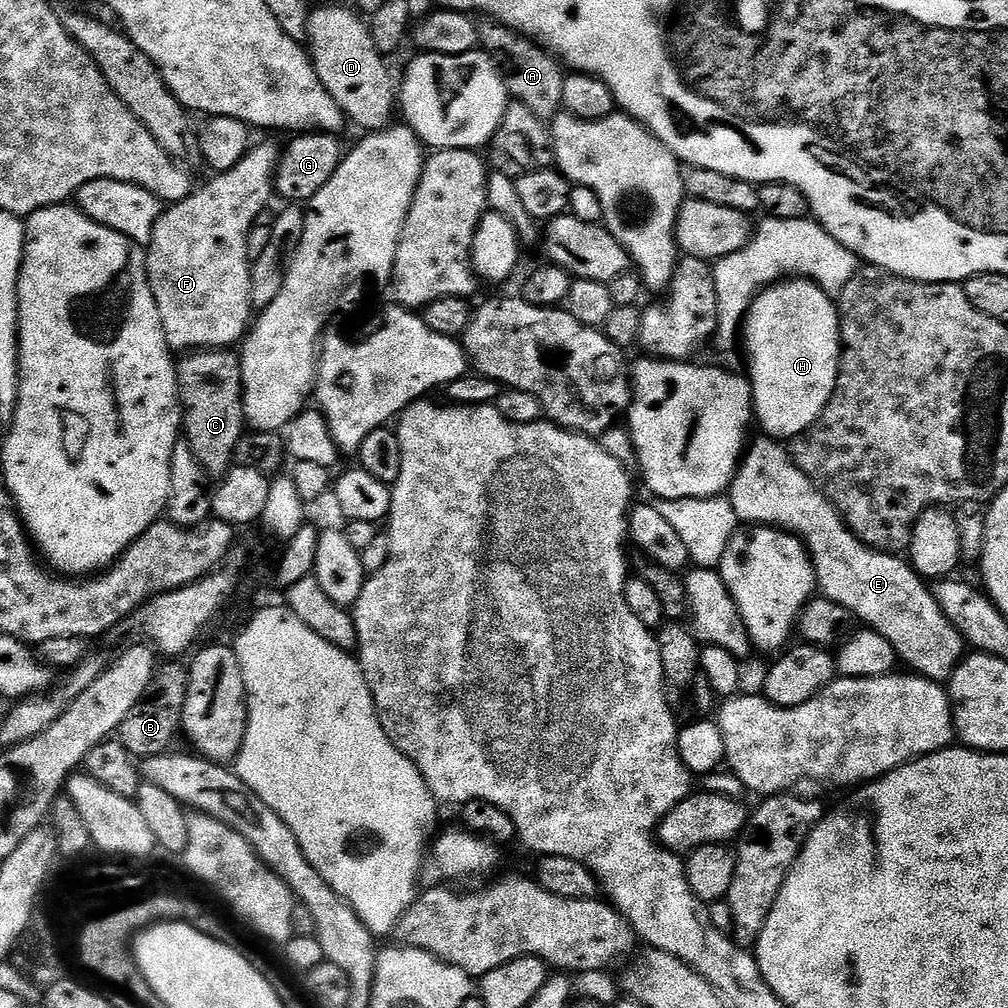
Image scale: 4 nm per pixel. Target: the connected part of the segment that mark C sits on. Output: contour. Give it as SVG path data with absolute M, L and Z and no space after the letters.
M226 348L189 350L179 357L176 381L180 391L183 439L208 475L222 478L234 467L236 447L246 431L239 355Z

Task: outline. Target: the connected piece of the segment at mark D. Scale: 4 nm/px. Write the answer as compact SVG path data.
M336 4L313 7L308 13L307 43L322 86L326 86L351 123L353 120L358 127L365 128L365 133L371 134L393 123L392 111L395 113L398 108L398 84L392 81L384 65L385 57L374 46L372 29L365 17L351 10Z

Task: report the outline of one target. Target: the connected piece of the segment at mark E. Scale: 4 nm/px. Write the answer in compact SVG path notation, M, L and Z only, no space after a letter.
M771 438L763 439L757 444L755 441L745 451L740 468L732 480L730 499L737 521L748 526L778 528L803 540L816 571L819 595L830 602L838 602L838 606L846 606L846 610L850 610L857 621L864 623L865 620L868 623L865 625L871 631L882 634L882 638L886 638L886 642L894 646L897 657L912 667L909 669L913 673L937 682L951 680L954 670L966 655L966 645L959 630L949 622L933 598L931 587L917 574L907 559L896 554L878 552L856 539L856 535L849 530L832 503L812 485L810 478L806 478L806 474L802 474L802 470L798 470L798 466L793 464L789 449Z

